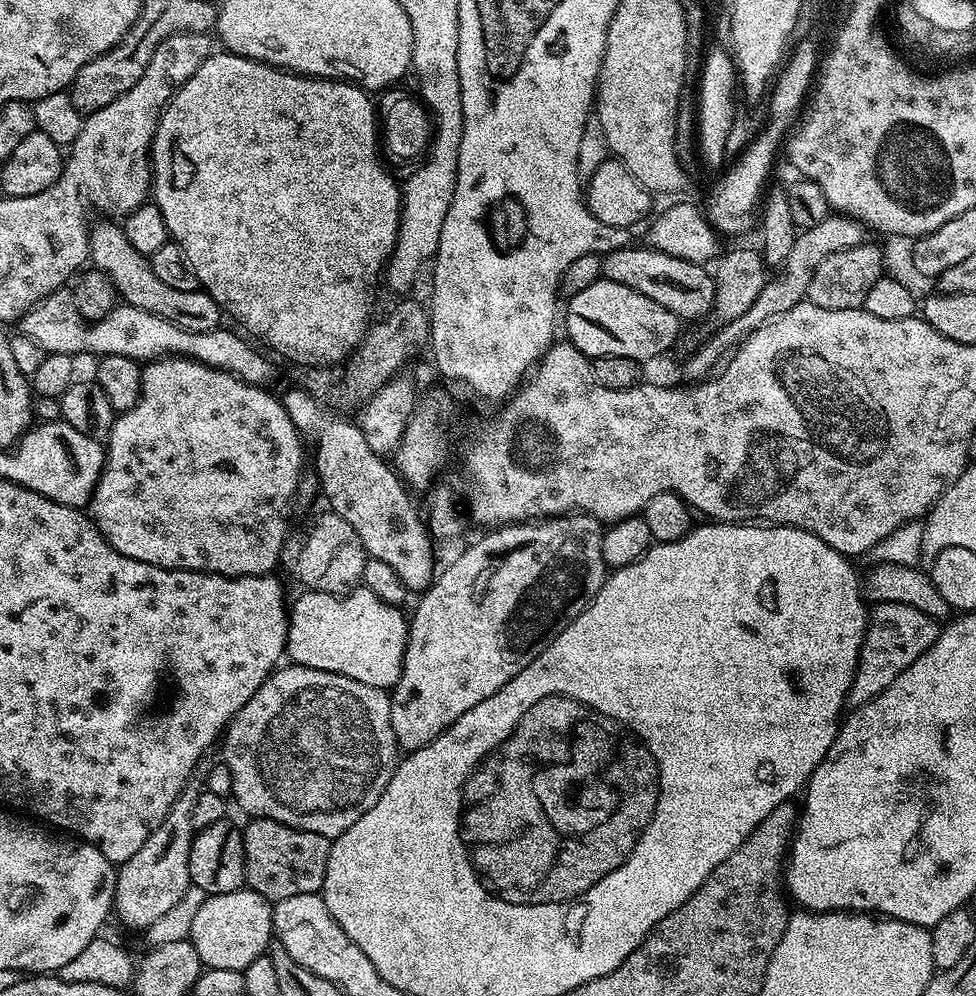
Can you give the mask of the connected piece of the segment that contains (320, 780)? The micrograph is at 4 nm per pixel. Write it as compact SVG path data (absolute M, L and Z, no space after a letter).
M289 663L288 668L284 667L277 667L276 671L262 682L260 689L253 694L246 706L242 706L242 710L236 712L223 733L224 756L222 756L222 762L230 770L230 778L232 779L231 799L236 800L237 806L242 811L249 812L247 814L249 817L261 816L267 820L282 822L291 828L335 838L346 830L350 830L350 826L354 826L354 822L358 822L358 818L362 818L362 814L366 814L366 810L370 810L370 806L374 806L374 802L378 802L378 798L382 798L382 790L386 790L386 782L390 782L390 778L396 769L398 745L394 726L390 722L390 696L385 689L366 686L366 682L354 682L354 678L346 678L342 674L334 674L326 670L314 670L293 663Z

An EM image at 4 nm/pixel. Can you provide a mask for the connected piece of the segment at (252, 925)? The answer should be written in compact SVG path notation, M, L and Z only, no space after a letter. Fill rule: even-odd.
M251 890L208 896L194 917L190 939L205 969L221 968L239 972L254 958L265 955L273 943L273 905Z

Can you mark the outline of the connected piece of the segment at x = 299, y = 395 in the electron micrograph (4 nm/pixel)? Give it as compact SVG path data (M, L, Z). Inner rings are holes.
M292 388L285 396L282 396L282 403L286 414L290 414L290 422L299 430L301 437L316 440L316 469L318 475L318 488L329 500L331 511L337 512L354 530L358 530L358 538L362 538L362 546L367 550L369 557L373 560L387 562L394 569L394 574L402 578L409 593L419 594L432 583L437 575L436 552L432 549L434 537L428 530L423 515L416 513L412 505L409 489L403 480L400 479L395 467L380 457L374 450L370 450L369 443L362 428L355 419L347 420L336 412L331 412L322 401L316 396L311 396L304 388Z

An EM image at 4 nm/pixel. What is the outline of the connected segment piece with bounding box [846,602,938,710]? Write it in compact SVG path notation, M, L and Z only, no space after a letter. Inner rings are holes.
M877 603L868 618L854 682L848 685L847 707L855 710L882 694L882 690L886 690L886 686L890 686L890 682L910 666L910 662L917 660L935 642L937 635L937 621L931 620L922 610L916 610L912 604Z

